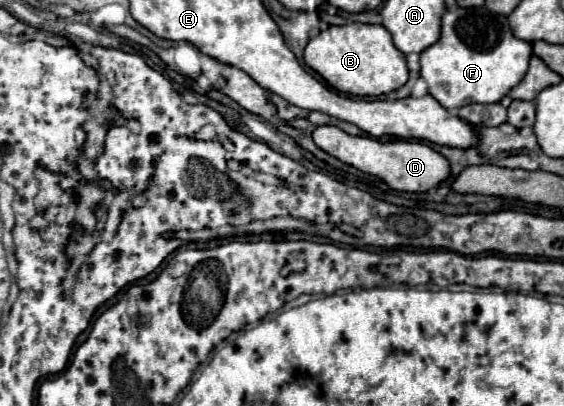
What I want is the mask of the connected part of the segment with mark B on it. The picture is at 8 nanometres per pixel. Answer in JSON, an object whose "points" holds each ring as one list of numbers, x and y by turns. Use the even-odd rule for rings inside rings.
{"points":[[353,22,345,26,329,26,309,40,303,60,323,76,329,86,353,96,383,96,401,88,409,78,405,54,393,46,391,34,383,26,373,24]]}

